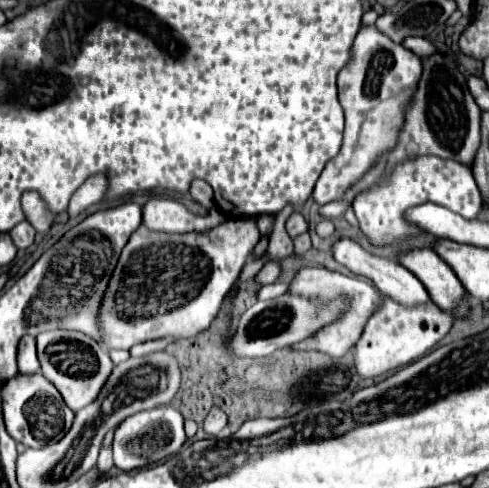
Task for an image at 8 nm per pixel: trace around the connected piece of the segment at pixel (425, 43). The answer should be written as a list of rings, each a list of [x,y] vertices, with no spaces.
[[[408,37],[404,41],[404,47],[410,49],[414,55],[418,55],[420,59],[426,59],[430,55],[436,55],[438,49],[428,41],[428,39],[422,39],[422,37]]]

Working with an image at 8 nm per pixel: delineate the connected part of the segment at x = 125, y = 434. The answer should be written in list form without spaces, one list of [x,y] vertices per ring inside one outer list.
[[[172,405],[134,413],[134,415],[126,417],[114,431],[114,445],[112,445],[114,465],[120,471],[132,471],[132,469],[152,465],[156,461],[162,461],[162,459],[178,453],[180,447],[184,445],[184,441],[186,441],[184,419]]]

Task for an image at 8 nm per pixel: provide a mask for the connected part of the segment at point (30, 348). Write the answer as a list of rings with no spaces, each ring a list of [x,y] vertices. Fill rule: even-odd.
[[[24,335],[18,343],[18,371],[24,375],[40,371],[40,363],[36,357],[36,339],[30,335]]]

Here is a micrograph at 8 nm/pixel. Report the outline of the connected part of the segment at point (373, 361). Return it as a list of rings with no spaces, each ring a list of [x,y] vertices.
[[[382,295],[380,307],[370,315],[368,323],[364,325],[364,331],[356,343],[354,349],[354,363],[356,371],[366,377],[378,377],[382,373],[394,371],[398,367],[404,367],[422,355],[426,355],[452,327],[456,315],[450,311],[442,311],[436,303],[428,301],[424,305],[416,307],[402,307],[402,303],[396,303],[394,299]]]

